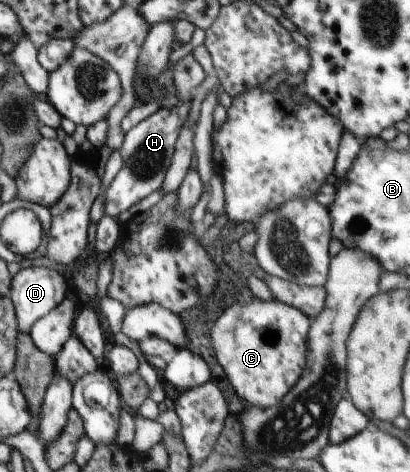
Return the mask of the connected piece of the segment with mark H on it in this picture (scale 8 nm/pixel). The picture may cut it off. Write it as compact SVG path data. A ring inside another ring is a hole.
M185 102L175 108L160 108L125 134L121 152L118 152L123 154L123 168L108 186L104 202L105 216L117 219L135 203L162 188L167 170L172 164L179 130L188 120L190 105L190 102Z

